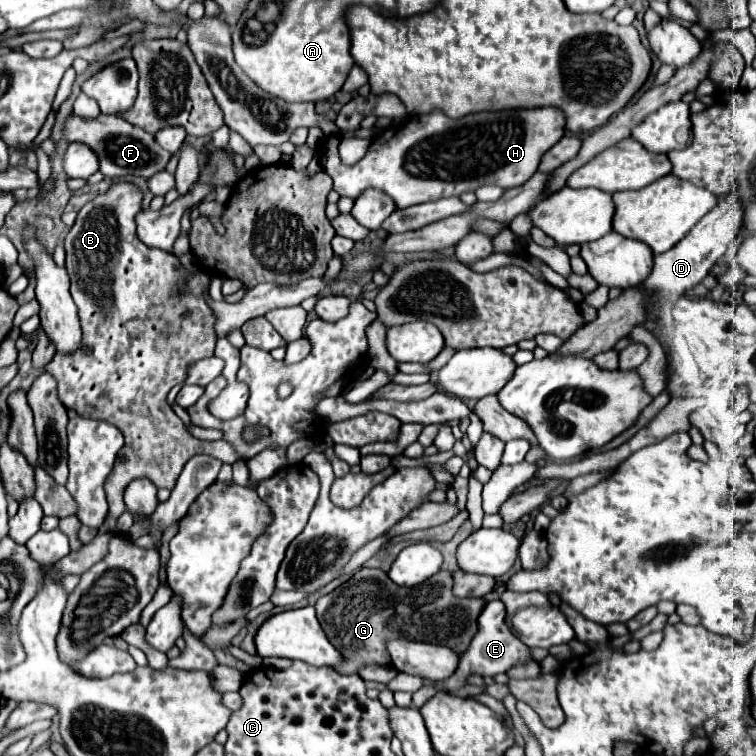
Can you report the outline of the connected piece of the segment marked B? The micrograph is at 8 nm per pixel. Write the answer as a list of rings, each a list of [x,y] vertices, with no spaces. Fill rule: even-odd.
[[[129,183],[113,185],[107,193],[97,195],[93,201],[89,201],[89,203],[79,211],[75,225],[69,229],[69,233],[65,235],[65,241],[63,241],[65,253],[67,253],[65,269],[67,269],[67,275],[69,275],[69,281],[71,281],[71,297],[73,297],[73,301],[75,301],[75,305],[77,305],[77,311],[79,311],[79,323],[81,323],[81,329],[83,329],[83,341],[81,341],[79,351],[75,351],[73,355],[55,355],[53,361],[45,367],[45,371],[51,373],[53,379],[57,381],[57,397],[59,397],[59,401],[61,401],[67,409],[75,409],[81,417],[87,417],[87,419],[99,419],[99,421],[107,421],[107,423],[109,423],[109,421],[111,421],[111,423],[117,423],[117,427],[121,429],[121,433],[123,433],[123,437],[125,437],[125,445],[121,447],[121,451],[119,451],[119,455],[117,455],[117,459],[115,459],[115,467],[113,467],[113,471],[111,471],[107,483],[103,485],[103,487],[105,487],[105,493],[107,493],[107,501],[109,501],[107,519],[105,519],[105,523],[103,523],[103,527],[99,527],[99,533],[97,533],[97,537],[95,537],[91,543],[83,545],[83,547],[81,547],[79,551],[75,551],[75,553],[71,551],[67,557],[63,557],[63,559],[57,563],[55,569],[61,571],[61,573],[65,573],[65,575],[83,575],[83,571],[91,569],[93,563],[97,563],[99,559],[103,559],[103,555],[107,555],[107,543],[111,541],[111,535],[117,535],[117,533],[119,533],[119,531],[115,531],[115,521],[117,521],[117,517],[125,511],[123,489],[127,487],[127,483],[129,483],[131,479],[135,479],[135,477],[145,477],[145,479],[151,479],[151,481],[155,483],[157,489],[171,489],[171,487],[175,487],[175,481],[177,481],[177,477],[179,477],[183,465],[185,465],[193,455],[197,455],[197,453],[207,453],[207,455],[217,457],[217,459],[221,459],[223,463],[229,463],[229,465],[233,465],[235,461],[239,461],[239,455],[235,455],[235,451],[231,449],[231,443],[227,443],[225,439],[221,439],[221,441],[201,441],[201,439],[195,439],[195,437],[187,431],[187,427],[183,425],[183,421],[175,415],[175,411],[165,403],[165,395],[171,391],[171,387],[177,385],[177,383],[183,383],[183,379],[187,377],[187,367],[189,367],[189,363],[195,363],[195,361],[199,361],[199,359],[205,359],[205,357],[211,357],[211,355],[213,355],[213,349],[215,349],[215,331],[213,331],[215,317],[213,317],[211,309],[207,307],[205,299],[201,297],[201,291],[203,291],[205,287],[209,287],[209,277],[207,277],[205,273],[197,271],[195,275],[191,275],[191,277],[187,279],[187,277],[185,277],[185,271],[181,269],[181,265],[179,265],[179,261],[177,261],[175,255],[171,255],[171,253],[167,253],[167,251],[159,251],[159,249],[155,249],[155,247],[147,247],[145,243],[141,243],[139,237],[137,237],[137,231],[135,231],[135,215],[137,215],[139,211],[141,211],[141,189],[137,189],[135,185],[129,185]],[[185,279],[187,279],[187,289],[189,289],[189,293],[183,295],[183,297],[177,297],[177,295],[175,295],[177,283],[181,283],[181,281],[185,281]]]

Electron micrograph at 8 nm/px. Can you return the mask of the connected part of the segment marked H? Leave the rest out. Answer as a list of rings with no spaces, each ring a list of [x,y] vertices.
[[[547,107],[547,109],[519,109],[519,111],[499,111],[499,113],[475,113],[467,115],[463,119],[449,119],[441,111],[433,111],[429,115],[411,117],[401,129],[389,127],[385,131],[379,131],[367,155],[355,163],[353,167],[347,167],[341,163],[337,145],[341,142],[341,136],[332,135],[321,147],[327,163],[325,171],[333,179],[333,189],[339,195],[355,199],[363,189],[375,187],[391,195],[398,209],[405,209],[413,205],[447,197],[447,193],[465,193],[467,189],[479,189],[481,185],[499,185],[503,189],[513,189],[537,171],[537,165],[545,151],[549,151],[561,137],[565,135],[565,117],[559,109]]]

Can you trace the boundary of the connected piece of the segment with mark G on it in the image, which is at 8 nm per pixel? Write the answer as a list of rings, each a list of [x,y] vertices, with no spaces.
[[[363,567],[361,571],[357,571],[347,583],[343,583],[341,587],[337,587],[335,591],[331,591],[329,595],[323,595],[317,603],[317,619],[323,627],[323,631],[327,633],[329,643],[343,655],[343,663],[339,663],[339,667],[333,667],[339,673],[357,673],[359,667],[371,665],[371,663],[379,663],[379,665],[389,665],[389,651],[387,651],[387,639],[411,639],[411,641],[427,641],[427,643],[437,643],[437,645],[445,645],[449,649],[453,649],[457,655],[461,655],[471,639],[477,633],[477,617],[483,611],[483,607],[487,605],[487,601],[481,599],[457,599],[451,593],[453,587],[453,579],[451,579],[451,571],[437,571],[431,579],[423,581],[421,585],[407,589],[407,587],[399,587],[395,585],[385,571],[381,569],[367,569]]]

